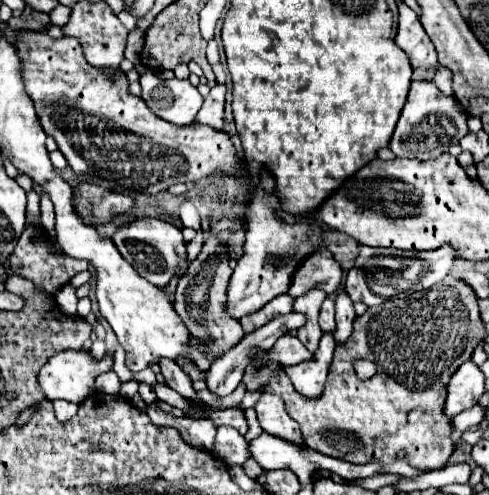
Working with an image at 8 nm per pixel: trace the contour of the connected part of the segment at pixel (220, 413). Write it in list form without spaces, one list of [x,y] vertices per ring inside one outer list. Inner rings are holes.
[[[230,408],[230,410],[210,410],[208,418],[214,420],[216,426],[232,426],[240,434],[246,434],[248,424],[244,418],[244,412],[240,408]]]

